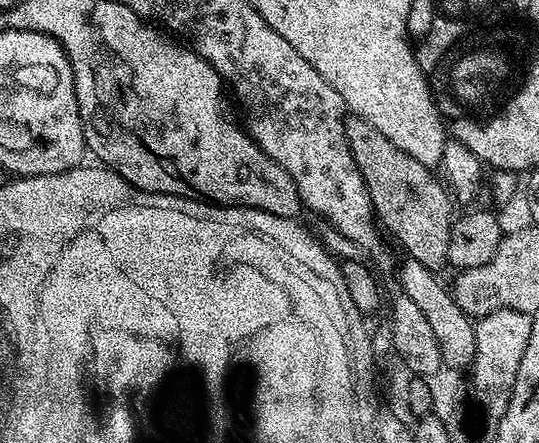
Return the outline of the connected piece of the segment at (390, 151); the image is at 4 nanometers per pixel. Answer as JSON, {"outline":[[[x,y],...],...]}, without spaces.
{"outline":[[[347,115],[344,131],[370,192],[372,209],[383,229],[400,242],[409,257],[418,260],[427,270],[438,272],[447,267],[449,236],[454,221],[453,201],[447,187],[440,180],[438,182],[429,167],[395,147],[378,128],[362,117]]]}

